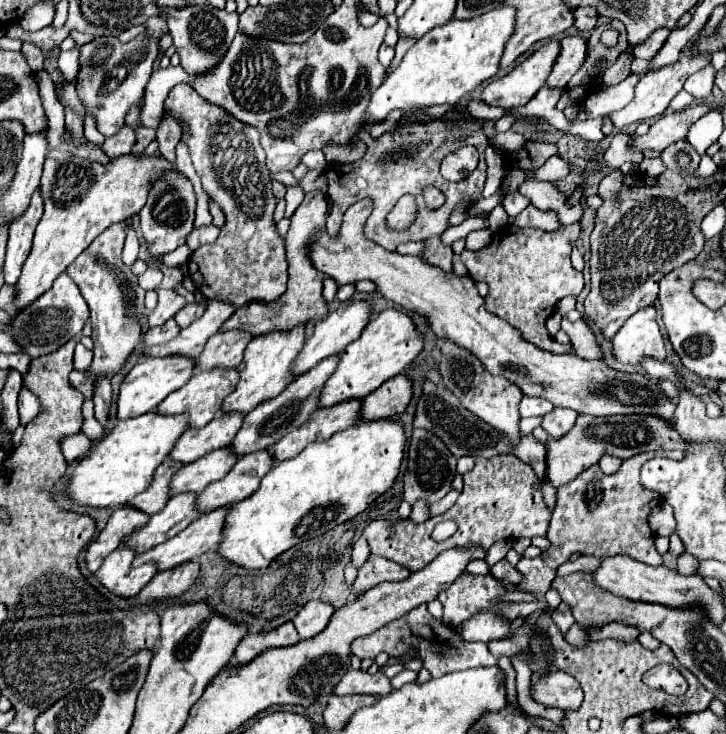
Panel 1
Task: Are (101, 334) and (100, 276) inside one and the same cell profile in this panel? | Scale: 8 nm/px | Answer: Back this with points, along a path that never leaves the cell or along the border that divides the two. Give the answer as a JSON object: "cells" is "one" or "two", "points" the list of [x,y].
{"cells":"one","points":[[107,279]]}

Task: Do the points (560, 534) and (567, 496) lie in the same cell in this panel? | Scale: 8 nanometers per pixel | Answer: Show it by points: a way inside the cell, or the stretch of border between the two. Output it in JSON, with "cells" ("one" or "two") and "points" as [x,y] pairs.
{"cells":"one","points":[[573,520]]}

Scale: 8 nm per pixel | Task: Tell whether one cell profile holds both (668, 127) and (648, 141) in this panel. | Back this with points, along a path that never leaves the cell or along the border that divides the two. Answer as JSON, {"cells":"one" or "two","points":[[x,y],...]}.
{"cells":"one","points":[[658,138]]}

